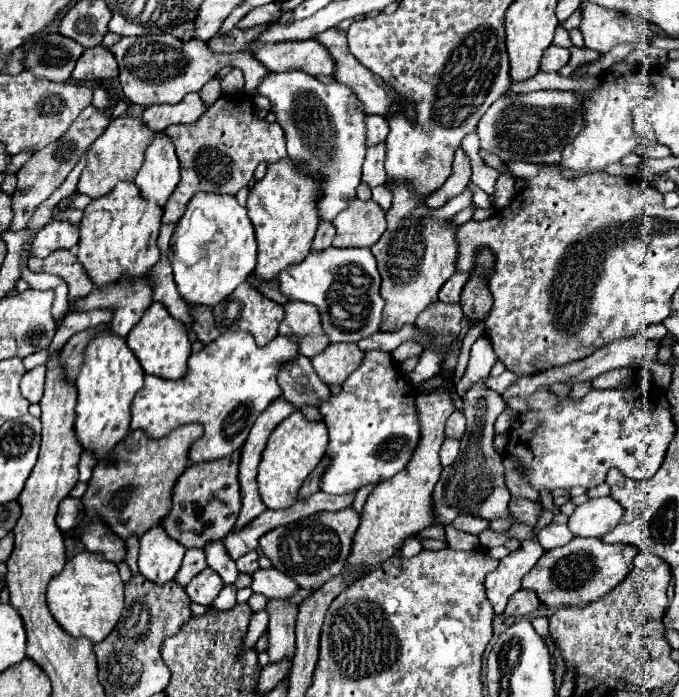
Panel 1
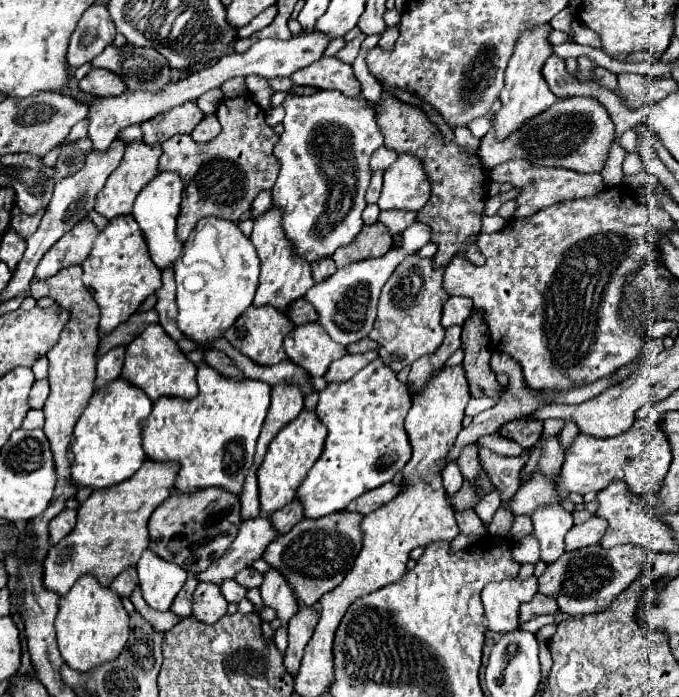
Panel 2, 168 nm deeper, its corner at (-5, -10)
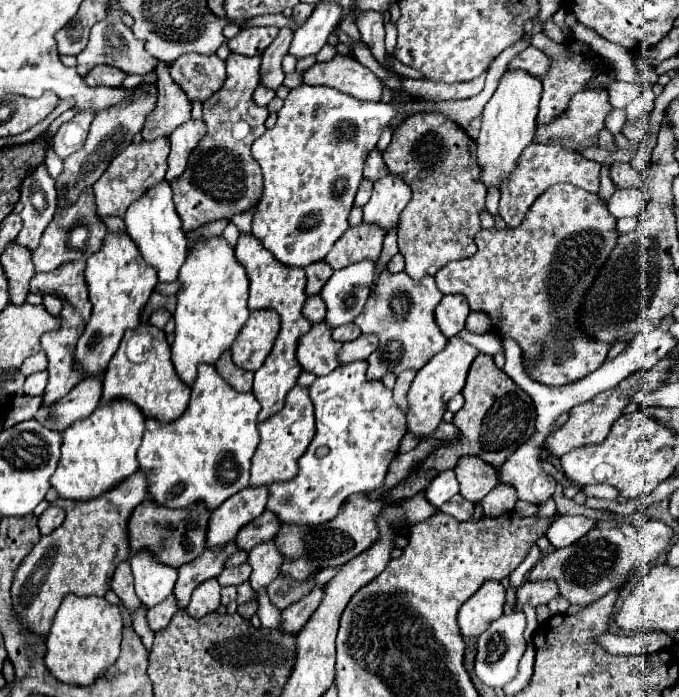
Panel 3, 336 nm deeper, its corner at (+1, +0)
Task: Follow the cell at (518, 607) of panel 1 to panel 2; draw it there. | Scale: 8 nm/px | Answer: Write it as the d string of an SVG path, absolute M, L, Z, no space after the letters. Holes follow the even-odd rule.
M535 594L533 600L521 604L521 614L519 614L519 622L529 622L531 618L535 616L541 616L541 614L555 614L557 612L557 602L545 594Z

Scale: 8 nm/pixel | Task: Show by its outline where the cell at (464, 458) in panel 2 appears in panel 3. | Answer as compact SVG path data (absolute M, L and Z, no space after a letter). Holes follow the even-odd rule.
M461 458L455 474L461 484L461 496L473 504L481 502L499 484L497 468L487 466L479 458Z

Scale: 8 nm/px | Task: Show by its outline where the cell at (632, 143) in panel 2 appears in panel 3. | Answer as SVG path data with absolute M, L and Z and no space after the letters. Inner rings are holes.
M613 108L613 110L607 114L607 118L605 118L605 126L607 126L607 130L609 130L611 134L619 134L621 128L623 128L623 124L625 124L625 110Z

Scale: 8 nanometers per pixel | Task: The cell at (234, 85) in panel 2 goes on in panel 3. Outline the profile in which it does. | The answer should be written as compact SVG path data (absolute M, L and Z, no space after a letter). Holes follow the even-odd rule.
M181 54L169 64L169 72L191 102L205 102L225 82L225 62L215 54Z

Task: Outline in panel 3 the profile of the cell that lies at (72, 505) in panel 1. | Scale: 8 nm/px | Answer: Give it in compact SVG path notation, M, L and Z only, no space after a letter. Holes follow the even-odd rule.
M49 506L41 516L39 516L39 532L51 534L57 526L61 526L65 520L65 510L59 506Z

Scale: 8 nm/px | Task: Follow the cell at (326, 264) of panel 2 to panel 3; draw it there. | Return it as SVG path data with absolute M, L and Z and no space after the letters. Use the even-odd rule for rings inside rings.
M317 262L307 266L305 272L307 272L307 296L313 296L313 294L319 294L323 284L331 278L333 268L327 266L325 262Z

